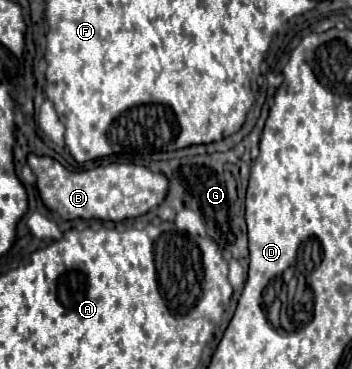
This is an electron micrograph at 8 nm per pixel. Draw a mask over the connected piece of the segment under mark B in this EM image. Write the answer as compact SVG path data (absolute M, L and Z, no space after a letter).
M29 153L27 165L37 177L37 189L45 207L55 211L61 219L105 219L117 223L139 217L157 207L165 199L169 187L169 181L165 181L163 173L153 173L147 167L129 163L99 165L89 171L67 171L51 157Z

